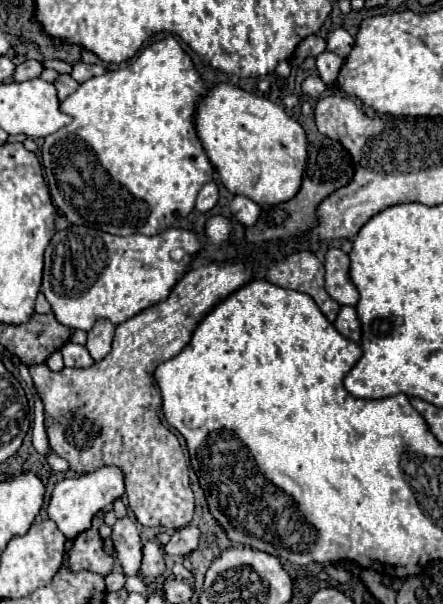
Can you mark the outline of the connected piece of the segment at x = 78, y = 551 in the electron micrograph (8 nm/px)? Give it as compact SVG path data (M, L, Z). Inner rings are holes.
M96 515L92 527L88 531L82 531L72 541L72 549L68 551L68 569L72 573L84 569L106 577L114 569L114 559L104 551L104 541L98 533L98 527L100 527L100 517Z

